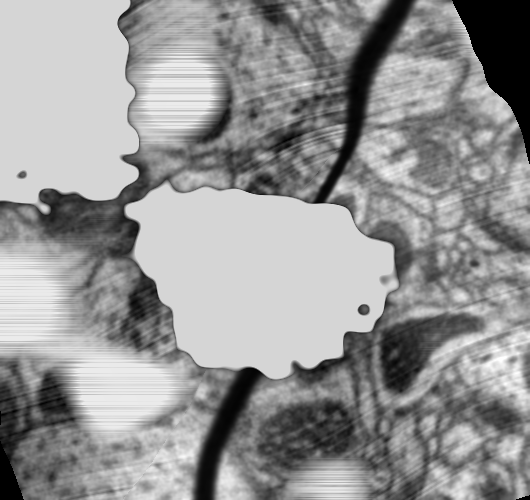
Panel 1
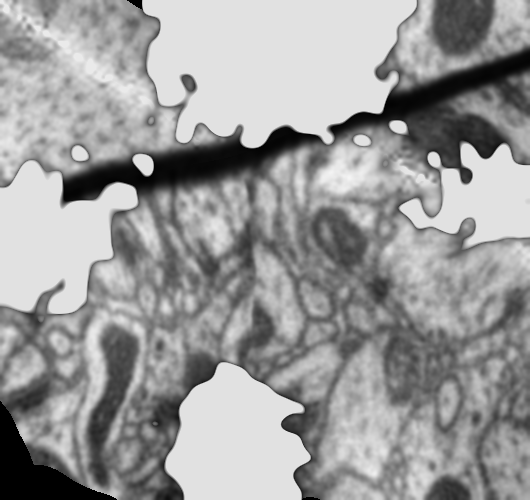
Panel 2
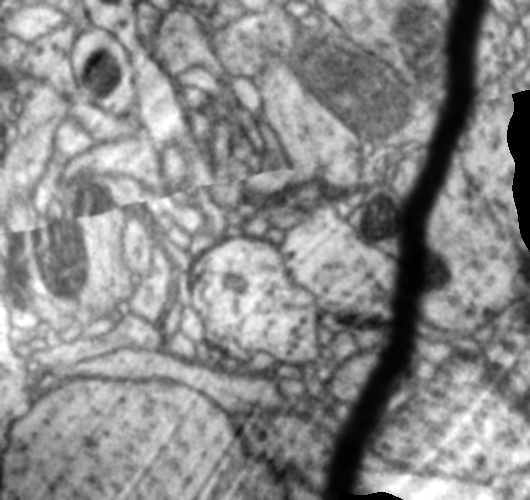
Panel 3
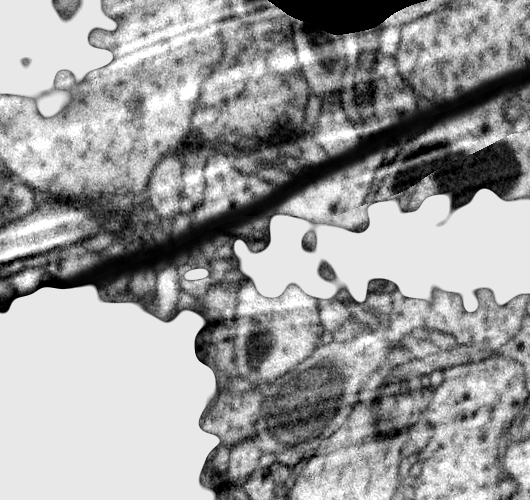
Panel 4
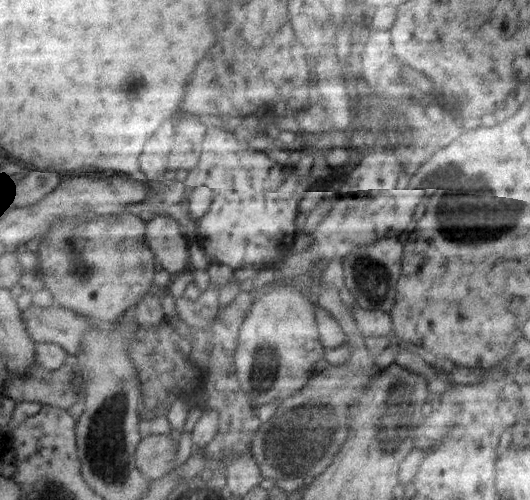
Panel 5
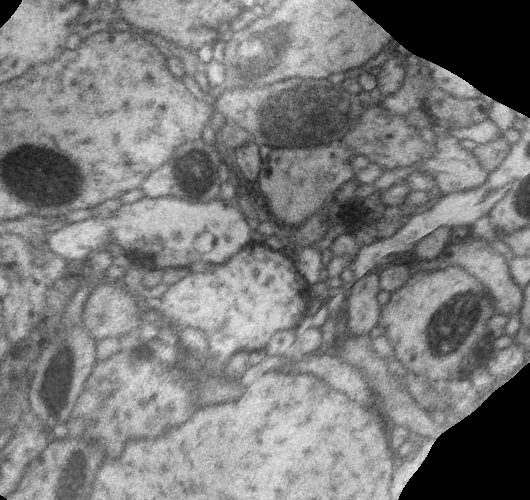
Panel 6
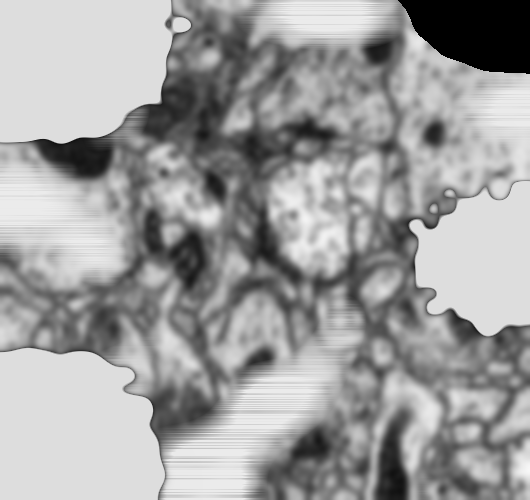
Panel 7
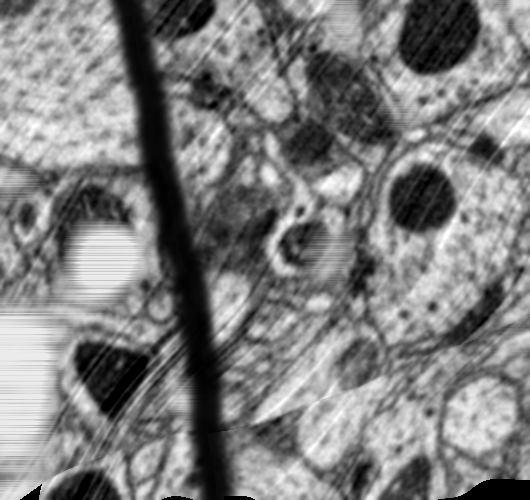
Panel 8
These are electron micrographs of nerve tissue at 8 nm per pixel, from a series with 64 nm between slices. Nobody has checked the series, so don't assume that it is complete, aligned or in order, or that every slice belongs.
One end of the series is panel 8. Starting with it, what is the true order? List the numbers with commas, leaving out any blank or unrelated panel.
8, 1, 2, 7, 5, 4, 6, 3

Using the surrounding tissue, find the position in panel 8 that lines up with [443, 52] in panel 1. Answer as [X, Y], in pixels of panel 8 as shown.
[348, 468]

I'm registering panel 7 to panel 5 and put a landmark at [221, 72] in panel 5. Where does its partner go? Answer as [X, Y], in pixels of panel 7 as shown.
[359, 100]

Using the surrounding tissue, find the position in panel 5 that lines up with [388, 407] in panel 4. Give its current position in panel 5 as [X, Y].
[389, 430]

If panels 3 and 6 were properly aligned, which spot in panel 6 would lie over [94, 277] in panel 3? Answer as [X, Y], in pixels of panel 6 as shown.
[420, 320]

